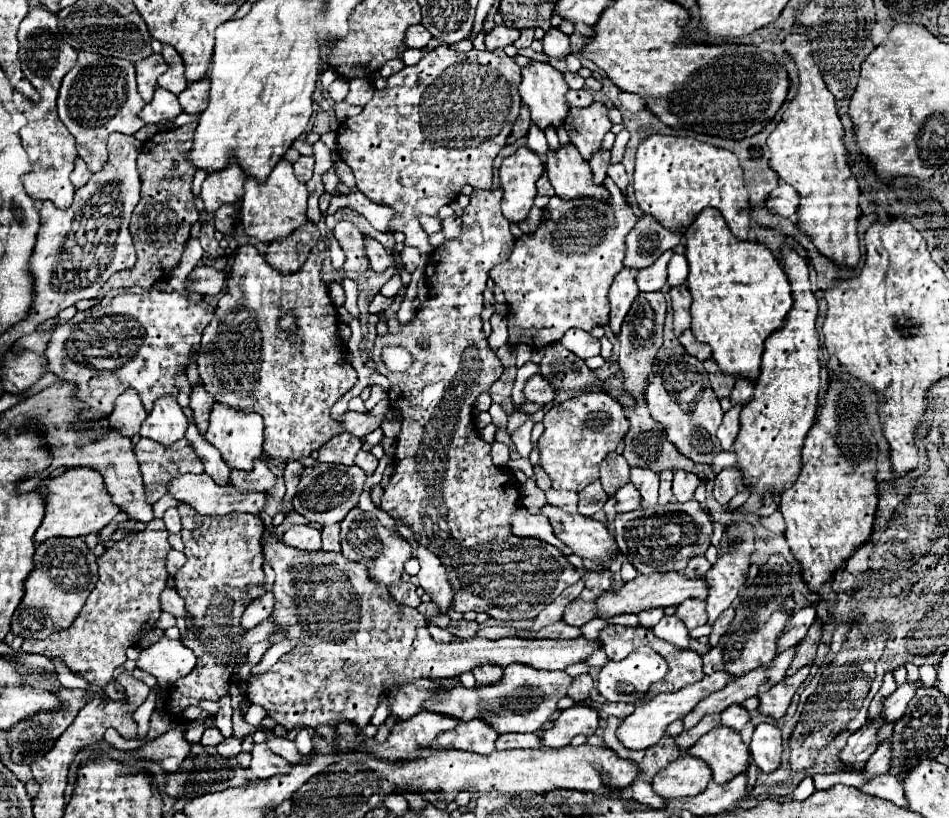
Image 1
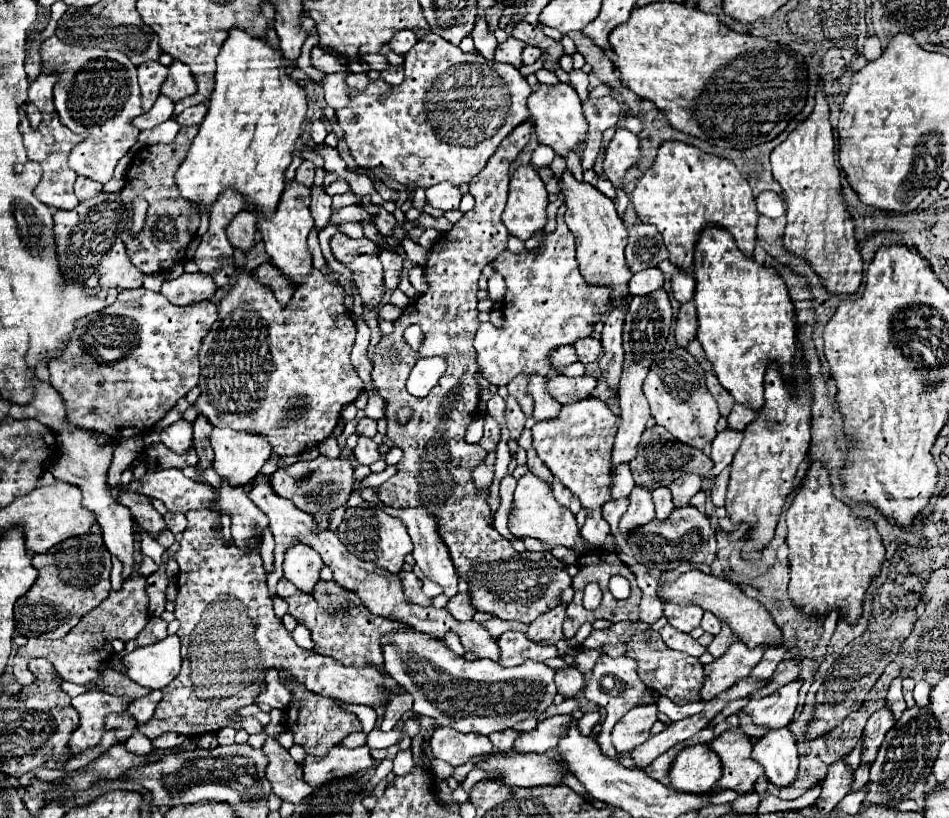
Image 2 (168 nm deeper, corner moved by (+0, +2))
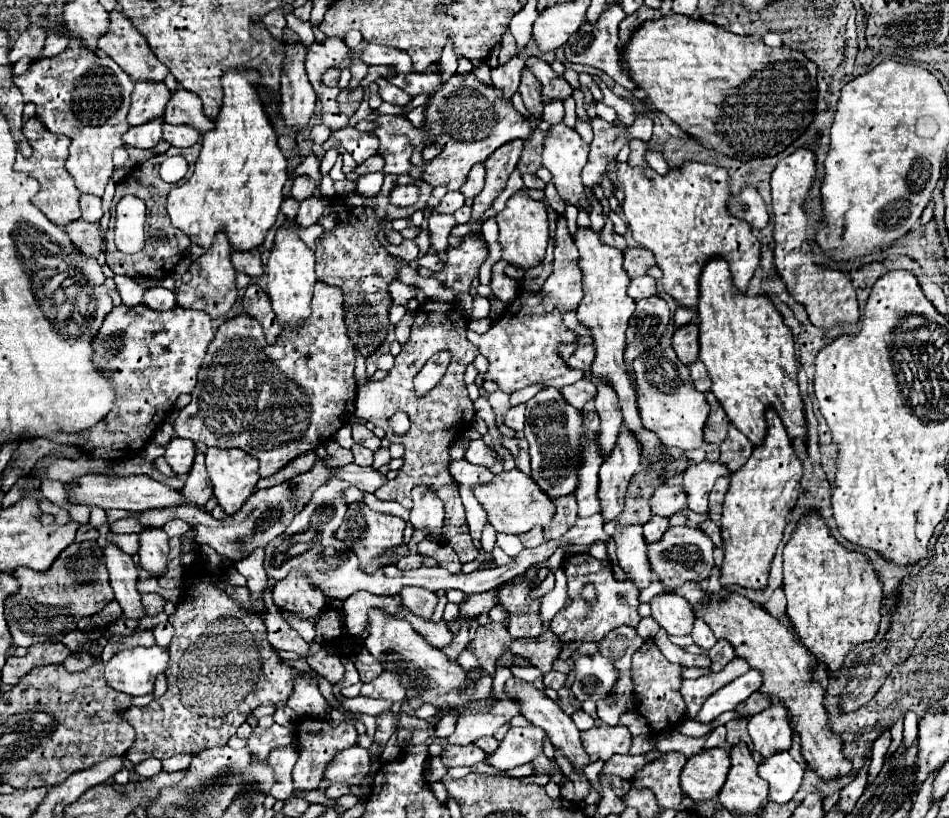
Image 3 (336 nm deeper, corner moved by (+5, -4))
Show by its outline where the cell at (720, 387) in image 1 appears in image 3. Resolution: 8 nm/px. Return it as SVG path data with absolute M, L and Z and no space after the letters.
M706 391L704 395L706 395L706 399L708 399L710 407L712 407L712 411L710 411L710 415L708 415L708 421L706 421L704 439L706 439L708 443L716 443L716 445L718 445L718 443L724 441L724 437L726 437L726 433L728 433L730 421L728 421L728 415L724 413L722 405L720 405L718 399L714 397L714 393L712 393L712 391Z

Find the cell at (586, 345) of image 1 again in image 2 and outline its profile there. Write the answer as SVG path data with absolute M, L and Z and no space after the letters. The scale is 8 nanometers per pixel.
M587 337L587 339L579 339L577 343L575 343L575 349L577 349L577 355L579 355L579 361L583 363L583 365L587 365L587 363L591 363L591 361L597 361L599 359L599 355L601 355L601 343L597 341L597 339L593 339L593 337Z

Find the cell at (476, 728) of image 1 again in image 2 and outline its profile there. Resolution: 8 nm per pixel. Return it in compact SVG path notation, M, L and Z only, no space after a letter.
M439 727L431 735L431 749L437 759L443 759L457 767L469 763L477 755L489 755L493 751L493 745L485 735L463 735L451 727Z

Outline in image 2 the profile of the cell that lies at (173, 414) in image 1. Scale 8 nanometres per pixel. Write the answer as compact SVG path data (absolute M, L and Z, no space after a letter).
M179 419L171 427L163 429L159 437L161 437L161 443L173 453L187 453L187 449L191 449L193 445L193 425L185 419Z

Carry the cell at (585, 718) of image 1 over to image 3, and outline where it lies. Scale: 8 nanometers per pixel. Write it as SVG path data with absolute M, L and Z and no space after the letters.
M512 727L500 741L502 747L488 757L488 765L500 771L508 771L530 763L536 755L544 751L546 733L540 727Z

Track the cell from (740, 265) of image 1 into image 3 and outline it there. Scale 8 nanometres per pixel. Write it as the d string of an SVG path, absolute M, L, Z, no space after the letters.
M722 257L706 261L700 275L700 297L698 297L698 327L700 327L700 355L698 359L706 365L708 377L712 379L712 393L722 403L728 419L754 443L758 445L766 435L766 419L764 411L768 407L776 409L780 415L788 435L792 439L806 439L806 419L802 411L802 399L796 381L796 349L790 327L784 323L784 317L778 313L768 295L746 295L742 293L734 281L728 263Z

